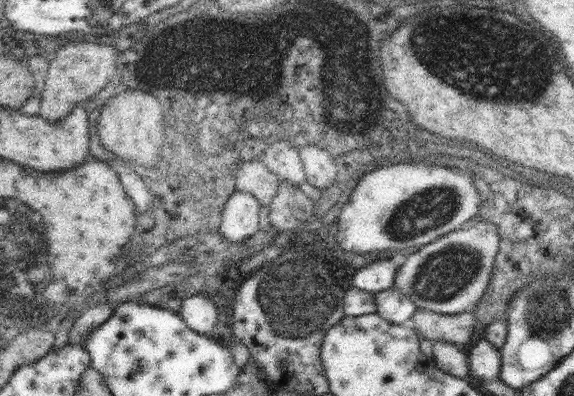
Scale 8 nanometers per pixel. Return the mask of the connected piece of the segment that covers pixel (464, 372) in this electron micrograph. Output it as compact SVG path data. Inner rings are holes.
M433 343L433 355L431 355L435 367L439 371L445 371L445 375L449 377L457 377L457 379L467 379L473 377L471 369L469 369L469 357L465 353L461 353L461 349L457 345L451 343Z

